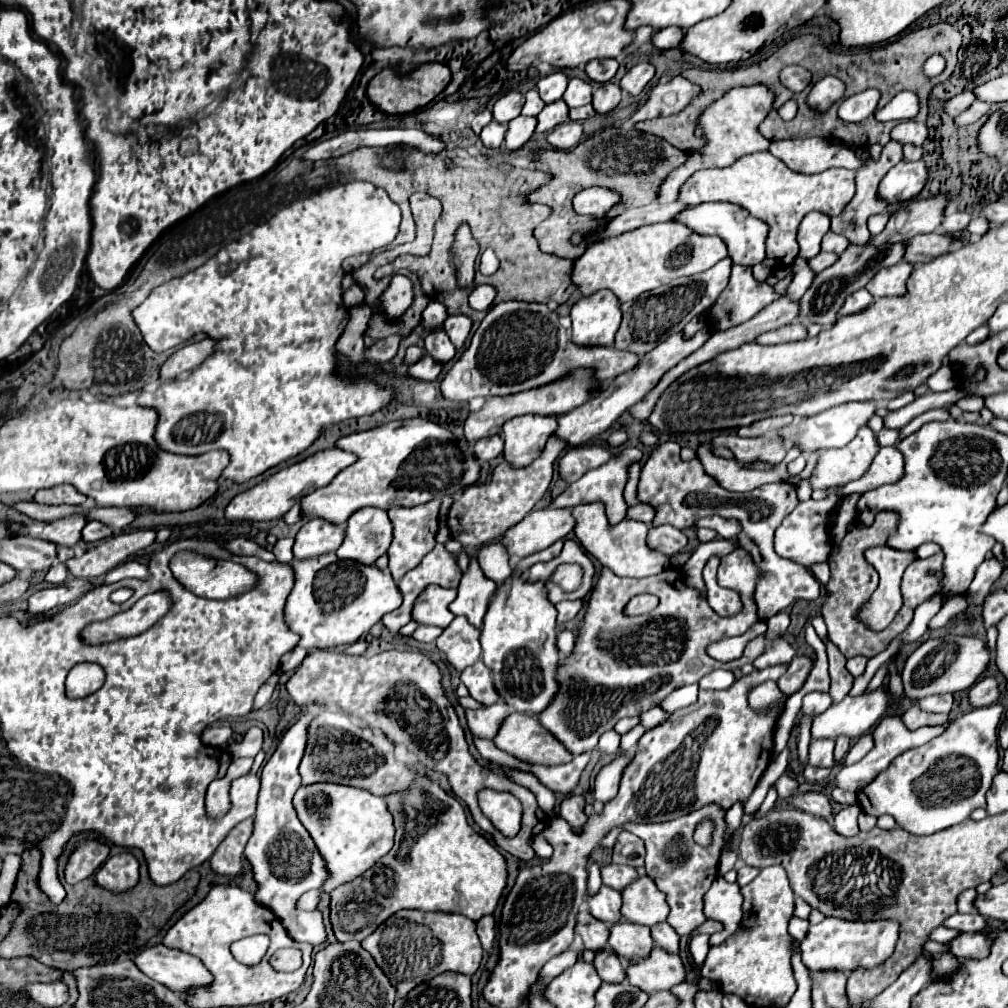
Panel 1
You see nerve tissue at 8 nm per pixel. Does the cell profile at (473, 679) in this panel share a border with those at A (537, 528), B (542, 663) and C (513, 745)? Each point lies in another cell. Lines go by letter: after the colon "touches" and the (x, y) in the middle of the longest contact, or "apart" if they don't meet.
A: apart
B: touches (492, 678)
C: apart

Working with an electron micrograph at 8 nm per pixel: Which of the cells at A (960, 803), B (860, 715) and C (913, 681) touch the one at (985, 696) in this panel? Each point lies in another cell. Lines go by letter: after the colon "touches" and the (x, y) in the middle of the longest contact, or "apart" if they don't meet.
A: touches (985, 706)
B: apart
C: touches (976, 682)

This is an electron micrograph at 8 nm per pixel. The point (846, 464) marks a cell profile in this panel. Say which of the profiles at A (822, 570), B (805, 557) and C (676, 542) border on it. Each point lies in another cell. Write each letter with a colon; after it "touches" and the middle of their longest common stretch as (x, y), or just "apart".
A: apart
B: touches (832, 487)
C: apart

